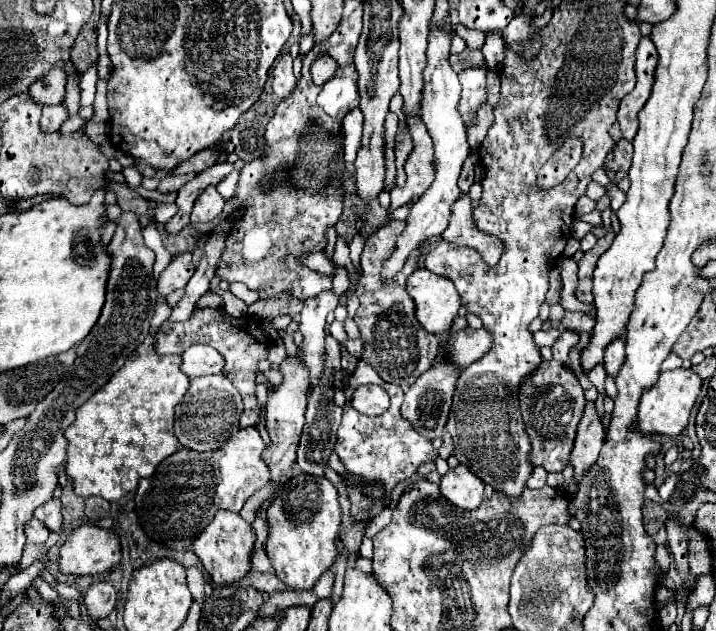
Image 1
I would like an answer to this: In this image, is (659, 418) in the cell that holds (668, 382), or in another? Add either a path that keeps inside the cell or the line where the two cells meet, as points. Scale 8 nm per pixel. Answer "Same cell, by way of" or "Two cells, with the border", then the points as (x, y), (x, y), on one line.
Same cell, by way of (658, 418)

